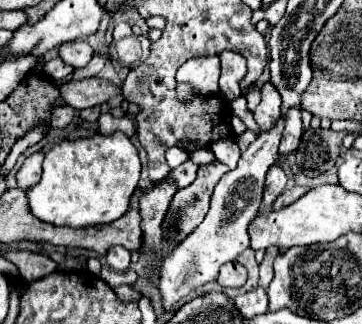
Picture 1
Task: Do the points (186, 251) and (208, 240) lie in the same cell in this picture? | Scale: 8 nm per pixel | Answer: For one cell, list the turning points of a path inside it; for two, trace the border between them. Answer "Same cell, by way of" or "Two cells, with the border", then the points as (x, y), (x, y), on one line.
Same cell, by way of (195, 247)

